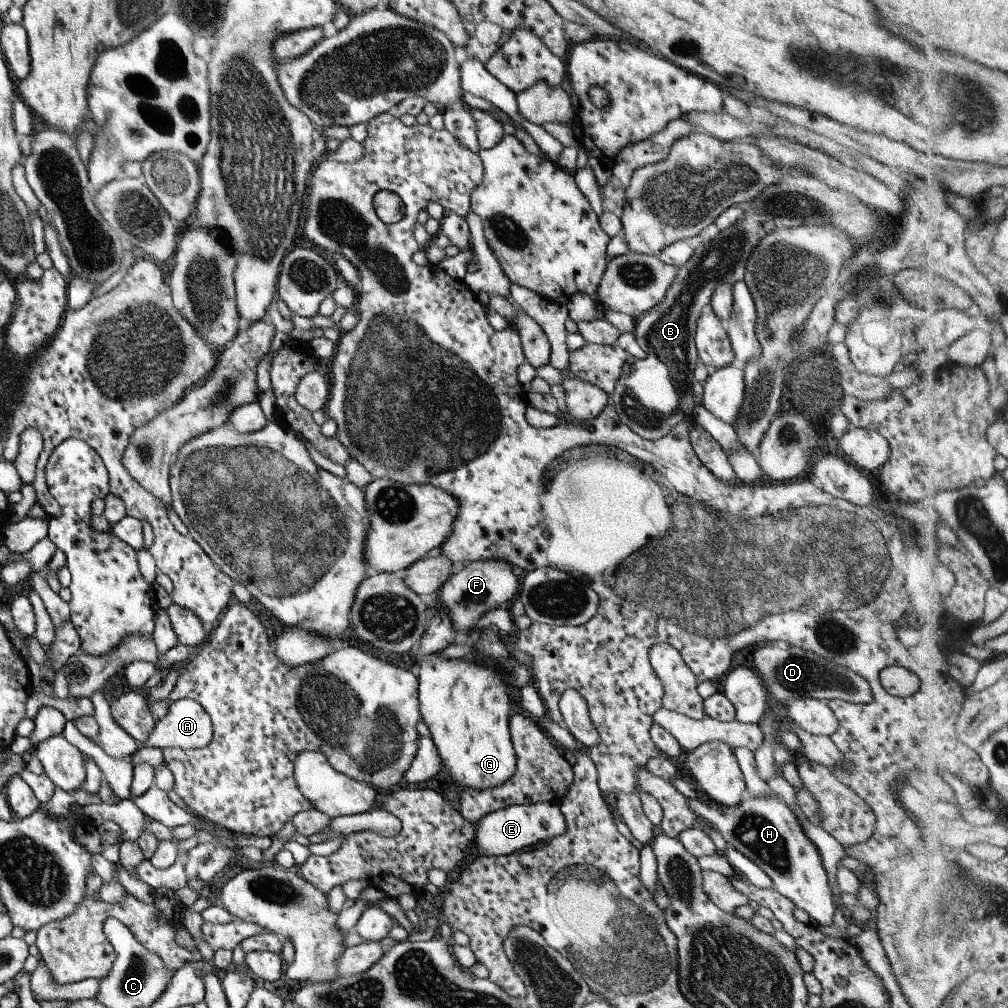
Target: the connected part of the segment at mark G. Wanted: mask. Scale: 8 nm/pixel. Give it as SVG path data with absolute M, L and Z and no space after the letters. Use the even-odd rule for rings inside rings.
M439 652L422 656L417 661L417 694L420 720L427 726L441 764L454 783L463 789L483 790L500 785L513 774L516 762L508 731L509 694L493 668L482 665L475 655L461 659L443 658Z

